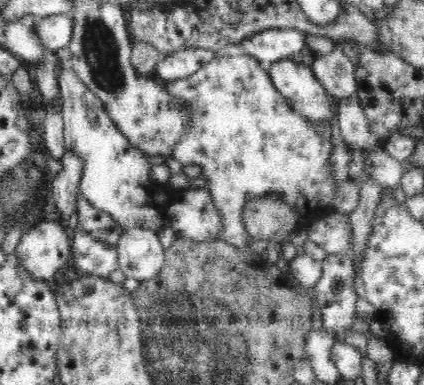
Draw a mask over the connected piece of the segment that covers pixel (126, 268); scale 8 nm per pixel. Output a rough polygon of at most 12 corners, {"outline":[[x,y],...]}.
{"outline":[[133,227],[117,242],[126,278],[157,277],[166,260],[155,231]]}

